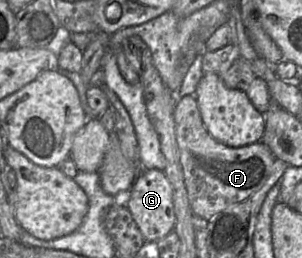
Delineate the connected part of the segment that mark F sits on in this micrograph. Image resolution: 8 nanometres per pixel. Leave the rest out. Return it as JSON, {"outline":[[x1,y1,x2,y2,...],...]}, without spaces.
{"outline":[[194,95,177,100,174,120,188,200,195,215,209,221,225,209,247,200,263,187,276,160,263,142,233,148,215,140,203,124]]}

